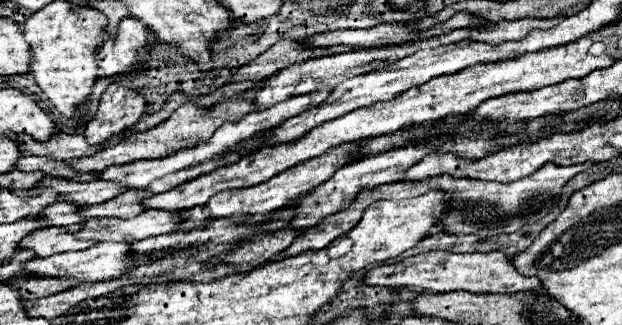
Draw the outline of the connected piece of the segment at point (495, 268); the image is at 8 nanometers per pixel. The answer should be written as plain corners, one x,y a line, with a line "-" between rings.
429,251
415,257
401,259
397,263
385,263
369,269
363,279
365,285
371,287
399,287
415,293
433,291
433,293
449,293
449,291
469,291
469,293
519,293
519,291
537,291
541,287
537,277
519,275
507,255
501,251
495,253
451,253
451,251

